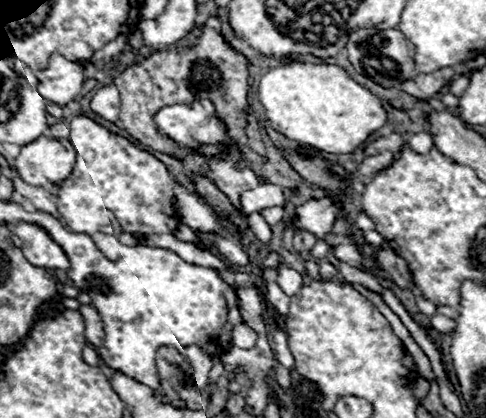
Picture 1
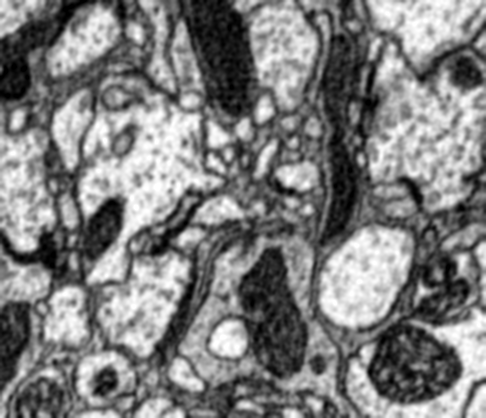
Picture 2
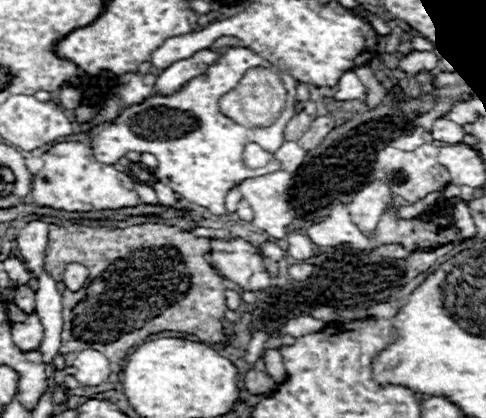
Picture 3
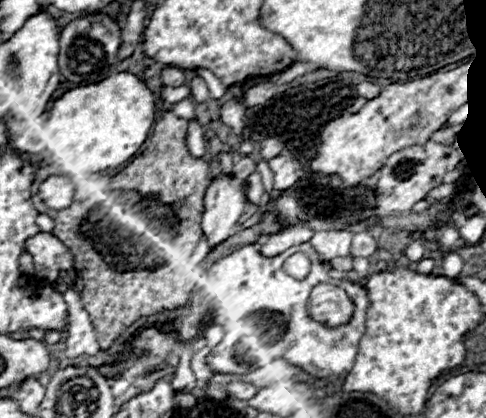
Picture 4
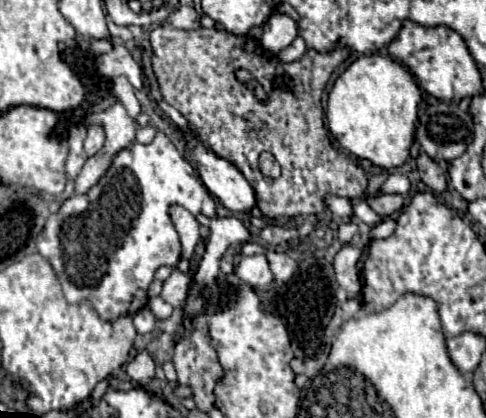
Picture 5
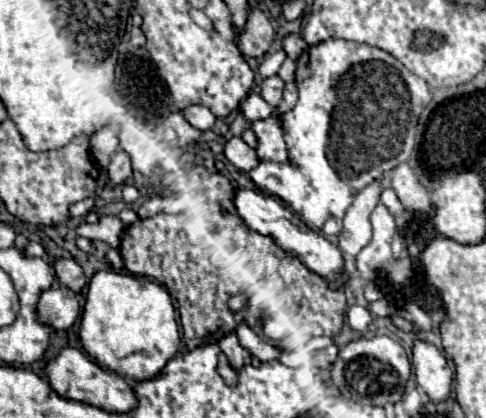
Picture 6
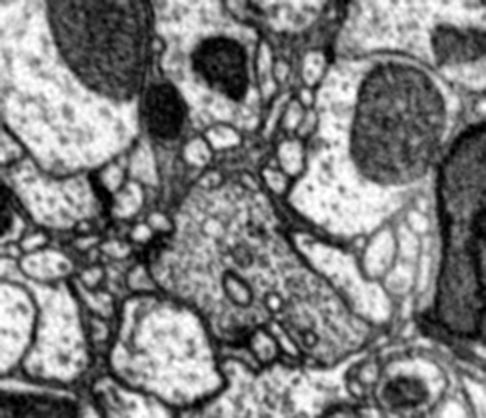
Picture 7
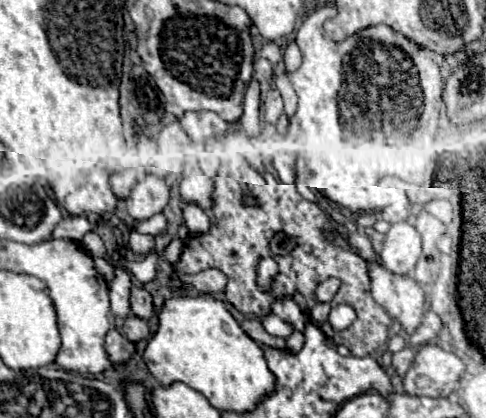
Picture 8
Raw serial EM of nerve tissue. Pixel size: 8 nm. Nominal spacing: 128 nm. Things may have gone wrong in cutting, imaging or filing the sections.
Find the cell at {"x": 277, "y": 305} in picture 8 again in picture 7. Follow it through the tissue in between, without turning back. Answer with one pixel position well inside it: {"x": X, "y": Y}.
{"x": 266, "y": 348}

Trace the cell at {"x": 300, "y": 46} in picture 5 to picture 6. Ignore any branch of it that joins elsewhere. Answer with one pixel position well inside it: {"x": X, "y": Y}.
{"x": 264, "y": 352}

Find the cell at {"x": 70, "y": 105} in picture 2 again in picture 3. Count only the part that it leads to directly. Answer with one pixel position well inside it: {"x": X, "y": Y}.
{"x": 171, "y": 80}

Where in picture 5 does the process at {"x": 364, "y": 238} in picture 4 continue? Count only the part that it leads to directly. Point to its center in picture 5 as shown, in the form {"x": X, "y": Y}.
{"x": 161, "y": 309}

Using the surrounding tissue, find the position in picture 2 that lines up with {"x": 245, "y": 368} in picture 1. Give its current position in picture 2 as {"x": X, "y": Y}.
{"x": 176, "y": 75}

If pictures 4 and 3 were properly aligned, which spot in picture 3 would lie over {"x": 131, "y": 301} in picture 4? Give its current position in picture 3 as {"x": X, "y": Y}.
{"x": 94, "y": 233}

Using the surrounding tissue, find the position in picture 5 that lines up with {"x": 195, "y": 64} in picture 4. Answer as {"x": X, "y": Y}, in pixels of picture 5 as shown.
{"x": 390, "y": 231}

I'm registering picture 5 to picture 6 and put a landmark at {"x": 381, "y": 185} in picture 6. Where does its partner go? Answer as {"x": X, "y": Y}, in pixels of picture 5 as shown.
{"x": 94, "y": 173}

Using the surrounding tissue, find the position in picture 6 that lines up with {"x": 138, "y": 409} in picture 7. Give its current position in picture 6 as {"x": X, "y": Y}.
{"x": 108, "y": 393}

